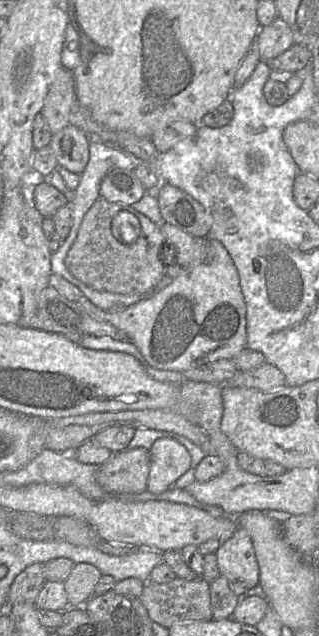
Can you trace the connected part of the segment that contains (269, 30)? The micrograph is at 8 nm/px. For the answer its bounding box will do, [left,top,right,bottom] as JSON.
[256,16,294,61]

